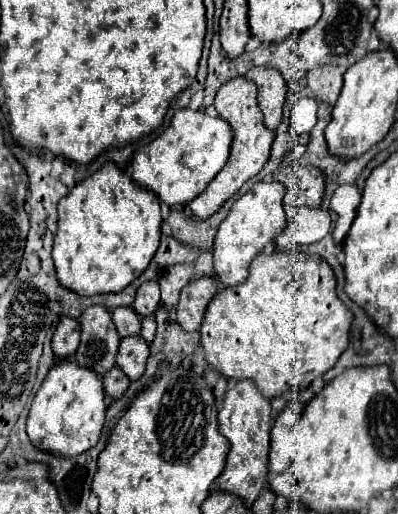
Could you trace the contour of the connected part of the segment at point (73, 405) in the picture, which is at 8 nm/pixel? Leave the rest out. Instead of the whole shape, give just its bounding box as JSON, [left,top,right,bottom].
[26,358,106,456]

